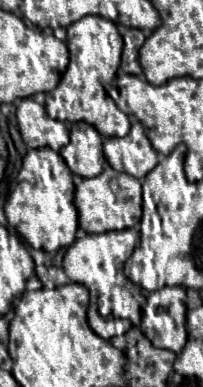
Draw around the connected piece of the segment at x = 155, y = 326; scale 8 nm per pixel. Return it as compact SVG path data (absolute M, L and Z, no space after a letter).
M164 286L149 292L146 306L142 308L142 332L156 348L166 348L176 354L186 344L186 299L187 288L182 286Z

